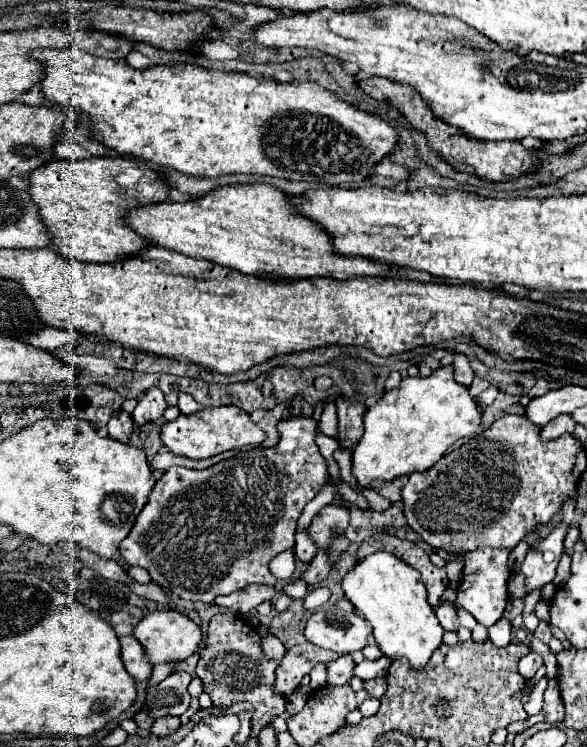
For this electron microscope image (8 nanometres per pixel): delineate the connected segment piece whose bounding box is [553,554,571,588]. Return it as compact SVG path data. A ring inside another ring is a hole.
M563 554L561 562L559 562L559 566L557 566L557 574L555 574L555 578L553 578L553 584L555 584L557 588L563 586L563 582L567 582L567 578L569 578L569 562L571 562L571 558L569 558L567 554Z

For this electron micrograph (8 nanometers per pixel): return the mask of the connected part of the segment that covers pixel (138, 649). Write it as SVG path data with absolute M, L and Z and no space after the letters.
M121 636L119 644L125 670L135 680L149 680L153 666L147 662L147 658L143 658L143 646L139 646L139 642L135 642L133 636Z

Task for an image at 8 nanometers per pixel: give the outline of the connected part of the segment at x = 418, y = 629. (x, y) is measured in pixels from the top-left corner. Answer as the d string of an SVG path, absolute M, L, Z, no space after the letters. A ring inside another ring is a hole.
M367 556L359 560L341 584L345 598L365 616L373 626L373 636L385 656L391 660L405 656L415 668L423 668L433 650L443 644L443 628L427 604L427 592L421 574L395 556Z

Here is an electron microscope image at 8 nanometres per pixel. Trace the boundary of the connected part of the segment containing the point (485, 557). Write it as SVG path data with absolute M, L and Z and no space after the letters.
M473 550L471 554L463 556L465 568L463 568L463 582L459 584L457 590L457 604L485 628L493 626L501 618L509 600L507 580L511 576L511 570L507 558L509 550Z

